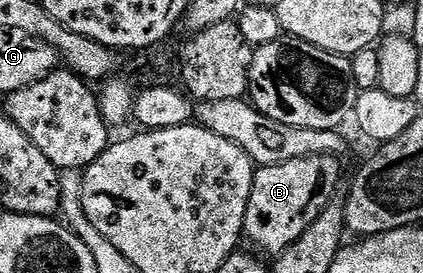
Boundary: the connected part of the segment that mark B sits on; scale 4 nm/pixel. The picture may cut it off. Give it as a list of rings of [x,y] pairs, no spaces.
[[[308,156],[266,168],[258,167],[253,174],[251,198],[247,202],[244,239],[250,240],[258,253],[266,252],[261,253],[266,257],[280,256],[336,197],[333,195],[341,180],[341,162],[335,156]]]

